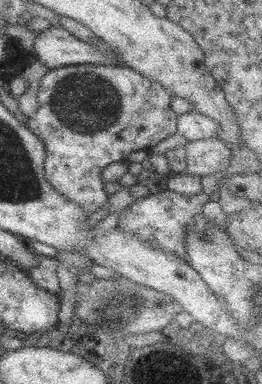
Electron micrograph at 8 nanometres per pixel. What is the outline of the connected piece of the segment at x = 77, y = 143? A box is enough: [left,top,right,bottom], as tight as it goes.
[28,65,177,215]

